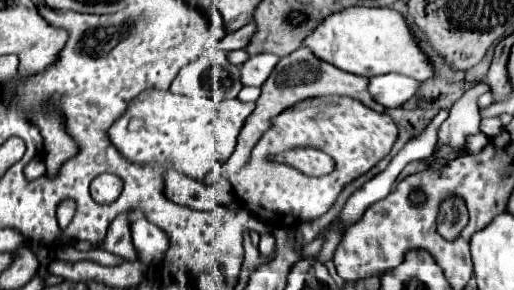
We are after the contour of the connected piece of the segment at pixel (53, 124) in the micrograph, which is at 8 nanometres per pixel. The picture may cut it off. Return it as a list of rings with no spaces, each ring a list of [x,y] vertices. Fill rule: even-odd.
[[[35,114],[33,122],[41,128],[41,134],[45,138],[45,152],[43,160],[47,164],[47,172],[57,172],[61,168],[61,160],[71,158],[77,152],[75,142],[69,134],[63,130],[63,120],[59,120],[57,114]]]

